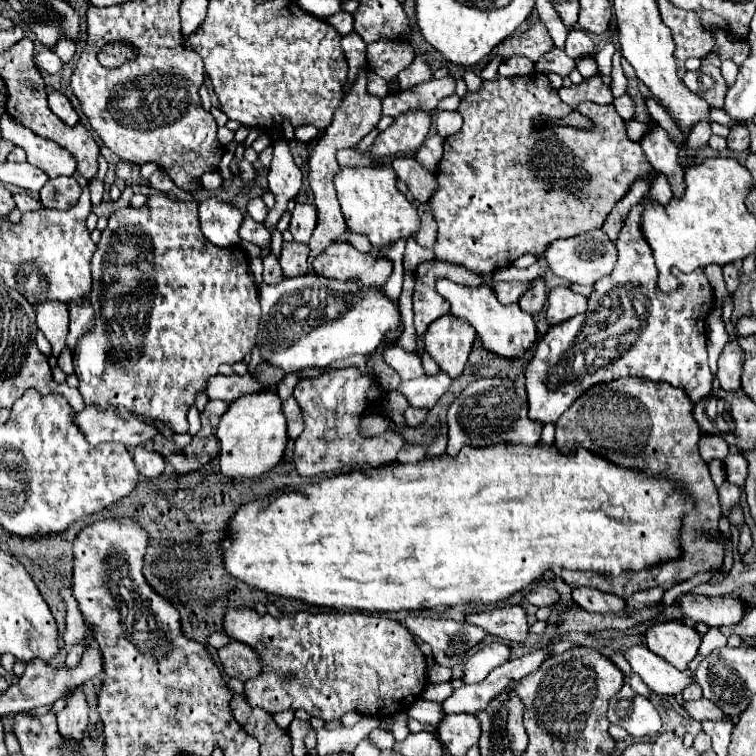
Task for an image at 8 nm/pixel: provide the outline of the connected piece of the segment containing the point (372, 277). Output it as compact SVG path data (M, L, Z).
M336 241L314 259L314 271L340 281L352 279L360 287L378 287L388 281L392 273L392 261L386 257L360 253L348 241Z

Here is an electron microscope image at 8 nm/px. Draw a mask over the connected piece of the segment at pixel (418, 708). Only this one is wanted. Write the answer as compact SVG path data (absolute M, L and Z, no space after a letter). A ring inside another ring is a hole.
M426 699L414 701L414 705L410 705L410 709L406 713L408 713L408 717L414 717L416 721L420 721L424 725L430 725L432 729L436 729L440 725L442 717L446 717L446 713L444 713L440 703L426 701Z

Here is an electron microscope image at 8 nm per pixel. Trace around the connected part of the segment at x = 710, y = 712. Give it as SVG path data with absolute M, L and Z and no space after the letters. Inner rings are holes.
M702 697L702 699L698 699L698 701L686 703L684 709L686 709L694 719L698 719L698 721L704 721L704 719L708 719L708 721L722 721L722 719L734 721L734 717L730 717L730 715L722 713L720 709L716 709L716 705L714 705L712 701L708 701L706 697Z

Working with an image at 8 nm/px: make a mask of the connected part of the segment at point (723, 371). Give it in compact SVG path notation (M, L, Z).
M736 341L726 343L720 359L718 359L718 381L726 391L738 391L742 377L742 349L738 349Z

